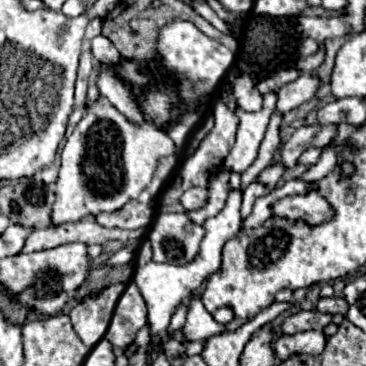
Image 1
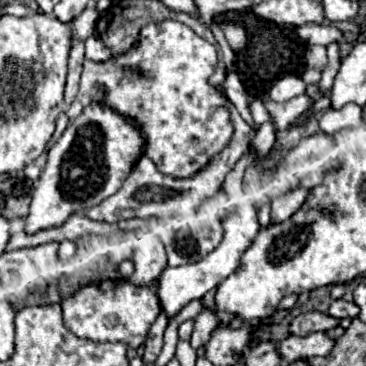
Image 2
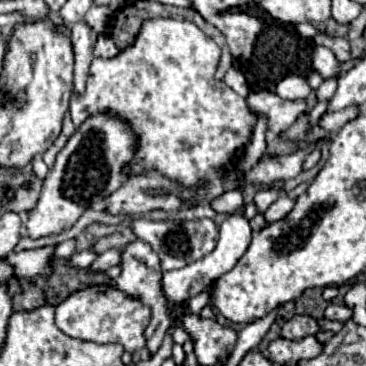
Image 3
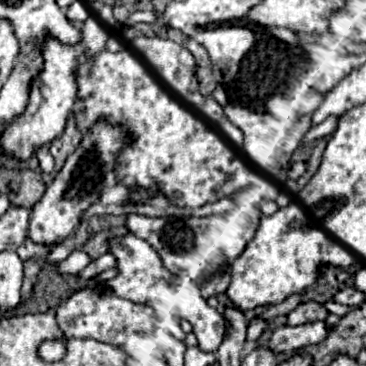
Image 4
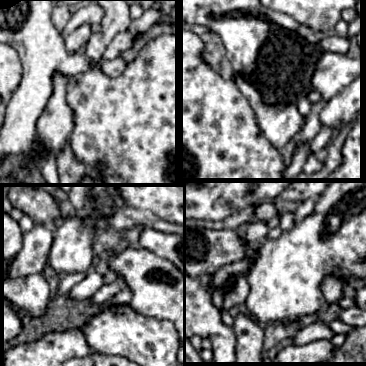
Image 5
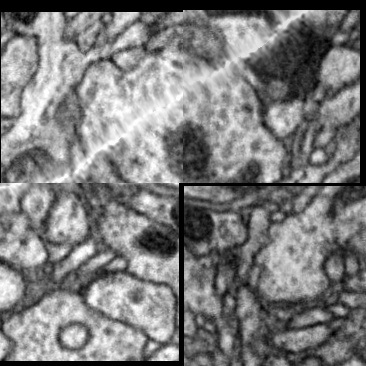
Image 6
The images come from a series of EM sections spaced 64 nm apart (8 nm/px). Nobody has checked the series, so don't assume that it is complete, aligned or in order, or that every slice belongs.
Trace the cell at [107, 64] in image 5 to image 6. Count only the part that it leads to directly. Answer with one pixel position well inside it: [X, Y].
[130, 59]

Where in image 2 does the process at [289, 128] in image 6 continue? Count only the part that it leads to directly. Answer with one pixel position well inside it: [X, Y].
[283, 114]

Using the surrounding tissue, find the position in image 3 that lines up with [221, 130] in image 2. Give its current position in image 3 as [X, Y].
[226, 128]

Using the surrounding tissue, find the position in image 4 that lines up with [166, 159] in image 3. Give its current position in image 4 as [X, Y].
[173, 153]

